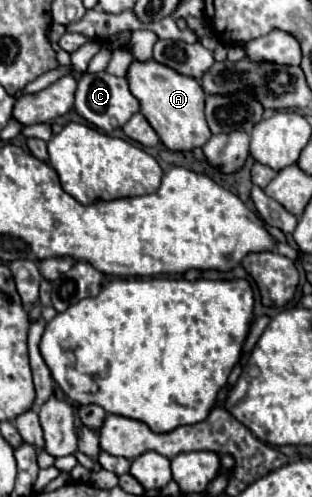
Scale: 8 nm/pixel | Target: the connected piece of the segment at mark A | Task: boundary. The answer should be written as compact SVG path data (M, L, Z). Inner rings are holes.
M155 60L133 62L127 80L131 94L141 102L141 114L145 114L147 122L169 150L191 152L195 148L203 148L211 138L211 130L205 122L205 92L199 88L197 80L177 74Z

